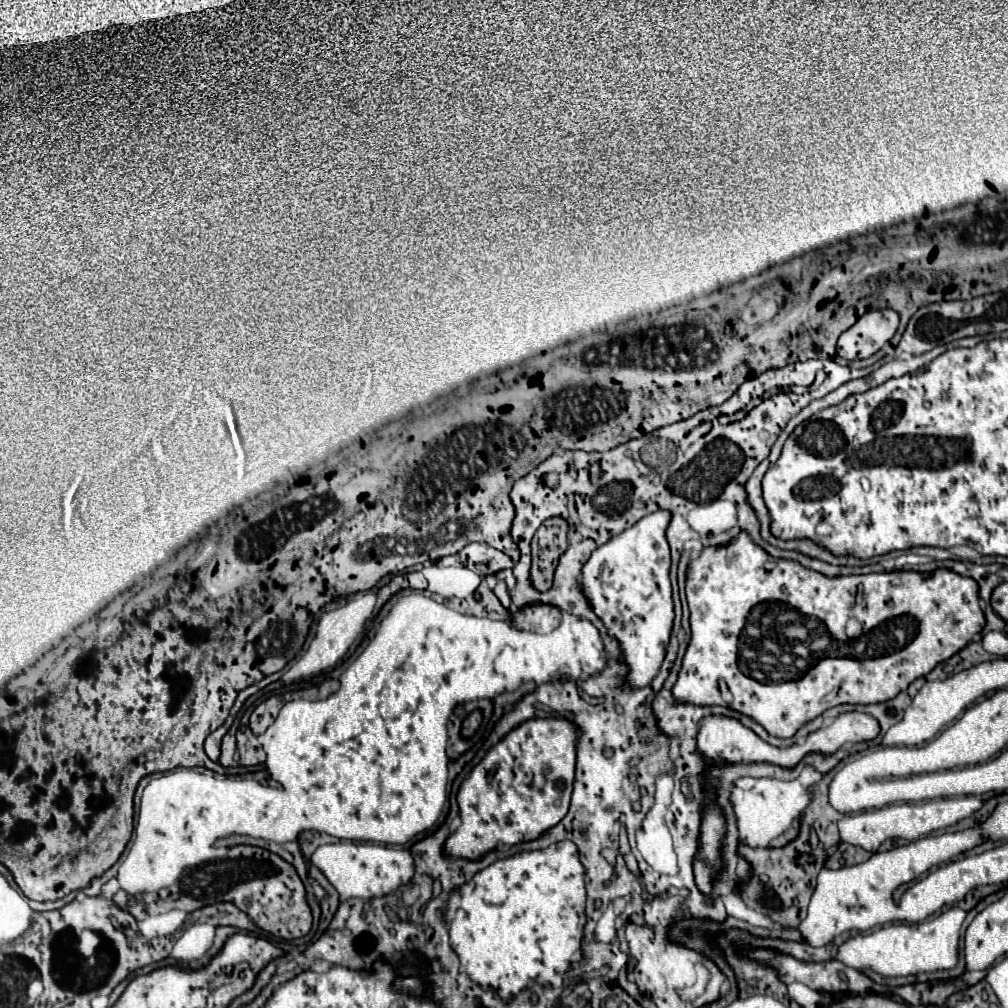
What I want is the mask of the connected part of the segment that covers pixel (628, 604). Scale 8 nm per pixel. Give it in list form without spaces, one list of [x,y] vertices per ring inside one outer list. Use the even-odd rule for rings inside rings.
[[[662,509],[642,517],[636,525],[598,547],[582,569],[580,583],[586,597],[604,621],[608,633],[622,643],[622,659],[630,667],[626,681],[632,687],[644,687],[654,679],[666,657],[672,633],[674,603],[670,587],[670,547],[666,541],[670,517],[670,511]]]

